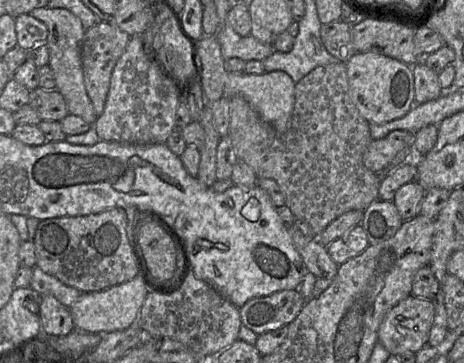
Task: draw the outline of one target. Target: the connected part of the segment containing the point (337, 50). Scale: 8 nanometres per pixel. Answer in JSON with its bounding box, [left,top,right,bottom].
[320,20,357,63]

